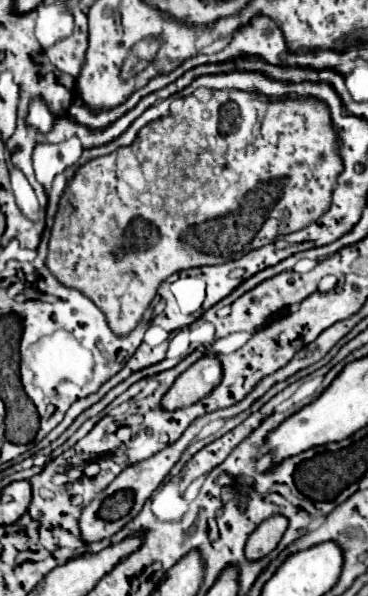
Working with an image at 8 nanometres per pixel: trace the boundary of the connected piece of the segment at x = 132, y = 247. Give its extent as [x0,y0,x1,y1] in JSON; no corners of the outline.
[46,89,344,337]

